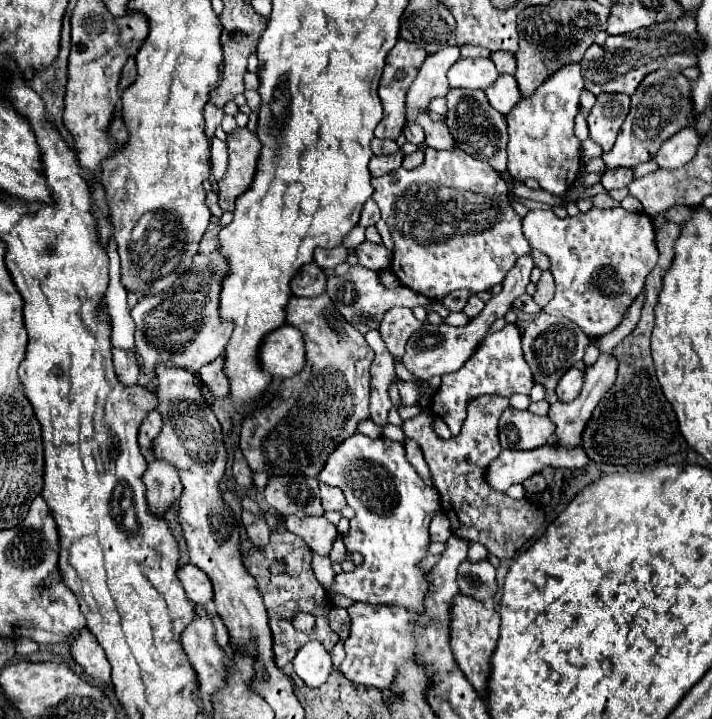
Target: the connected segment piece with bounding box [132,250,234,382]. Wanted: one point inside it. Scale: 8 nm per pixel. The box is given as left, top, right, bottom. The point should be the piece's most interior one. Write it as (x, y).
(182, 326)

